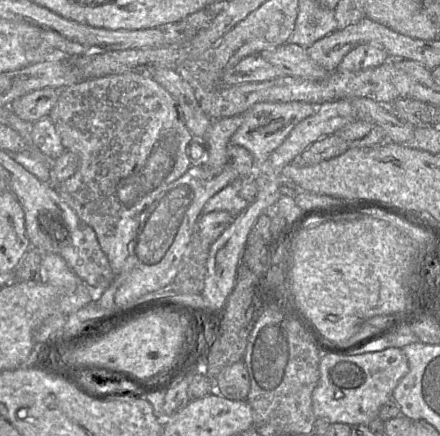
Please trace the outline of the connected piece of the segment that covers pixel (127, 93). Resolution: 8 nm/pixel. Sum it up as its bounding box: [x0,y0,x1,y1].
[49,72,195,276]

